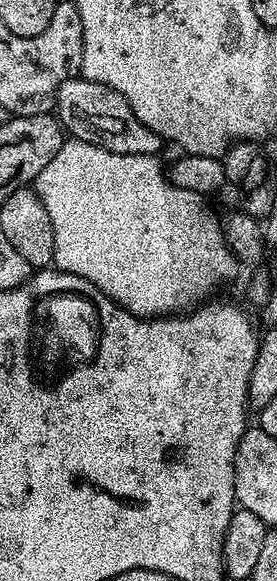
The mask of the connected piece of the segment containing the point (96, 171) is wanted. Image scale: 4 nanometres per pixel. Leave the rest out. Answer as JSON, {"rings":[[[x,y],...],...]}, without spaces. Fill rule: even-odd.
{"rings":[[[77,139],[63,140],[60,151],[52,155],[52,163],[40,171],[36,182],[38,198],[44,203],[44,211],[48,211],[48,219],[52,219],[52,235],[56,235],[54,244],[53,268],[76,275],[88,283],[92,283],[102,294],[119,307],[126,309],[137,317],[165,317],[178,315],[199,303],[205,302],[209,293],[214,293],[225,281],[234,277],[234,265],[236,258],[229,245],[226,243],[226,235],[220,221],[206,214],[206,205],[203,194],[193,193],[188,189],[181,189],[171,183],[169,176],[164,172],[164,165],[158,162],[157,156],[148,155],[120,155],[116,151],[108,151],[104,147],[96,147],[87,141]]]}

